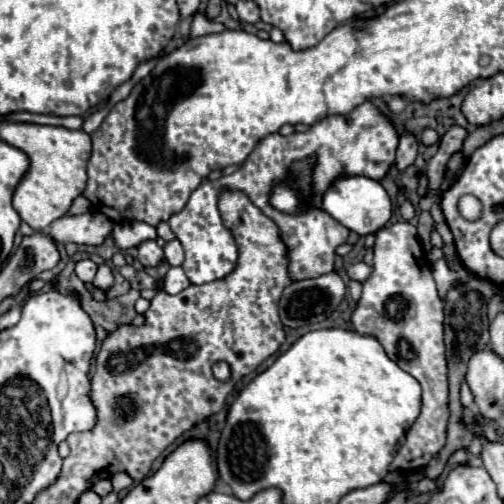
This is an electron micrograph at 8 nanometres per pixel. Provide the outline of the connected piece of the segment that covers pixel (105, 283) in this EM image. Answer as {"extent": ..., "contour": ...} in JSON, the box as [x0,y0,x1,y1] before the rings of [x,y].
{"extent":[94,264,114,290],"contour":[[[100,264],[100,266],[98,266],[98,272],[96,272],[96,278],[94,278],[94,284],[96,284],[98,288],[102,288],[102,290],[108,290],[108,288],[112,286],[112,282],[114,282],[114,278],[112,278],[110,266]]]}

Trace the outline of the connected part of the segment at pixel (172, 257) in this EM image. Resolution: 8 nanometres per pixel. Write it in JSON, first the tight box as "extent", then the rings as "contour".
{"extent":[164,238,184,266],"contour":[[[178,238],[164,244],[164,260],[168,262],[168,266],[180,266],[184,262],[184,250]]]}

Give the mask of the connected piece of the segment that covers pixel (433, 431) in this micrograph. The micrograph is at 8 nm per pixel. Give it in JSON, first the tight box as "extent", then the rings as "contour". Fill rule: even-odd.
{"extent":[352,222,450,472],"contour":[[[396,222],[376,232],[372,274],[362,284],[362,296],[356,302],[356,308],[352,312],[352,326],[362,336],[374,336],[384,346],[388,358],[394,360],[402,370],[406,370],[420,382],[422,412],[414,422],[414,426],[408,430],[406,442],[398,448],[398,454],[394,456],[394,462],[390,468],[400,472],[424,470],[426,464],[444,448],[450,410],[448,410],[448,364],[446,364],[446,348],[444,348],[444,302],[438,296],[436,282],[432,278],[432,268],[418,242],[414,224]],[[408,352],[414,352],[414,358],[408,358]]]}

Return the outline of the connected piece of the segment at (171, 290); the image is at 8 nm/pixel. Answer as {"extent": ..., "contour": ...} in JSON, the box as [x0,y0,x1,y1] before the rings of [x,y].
{"extent":[164,268,190,294],"contour":[[[170,268],[168,274],[166,274],[166,284],[164,284],[164,290],[168,294],[178,294],[182,292],[184,288],[190,286],[190,280],[186,278],[184,270],[182,268]]]}

